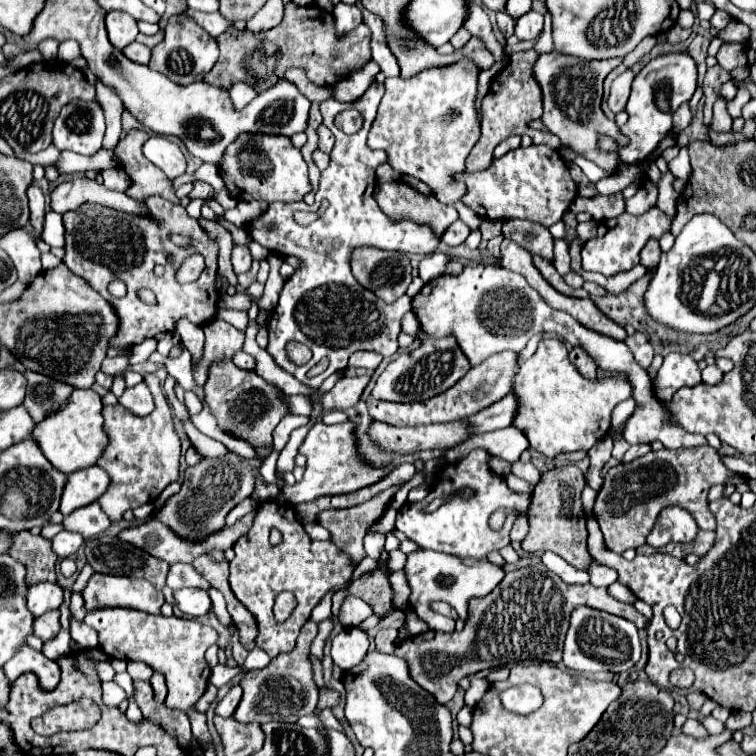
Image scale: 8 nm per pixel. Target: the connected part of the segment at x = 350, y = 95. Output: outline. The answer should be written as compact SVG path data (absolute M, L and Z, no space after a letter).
M370 60L360 72L344 78L342 82L330 86L332 90L332 98L336 98L338 102L352 102L352 100L358 100L362 96L362 92L366 92L368 88L368 82L374 80L374 76L380 72L380 66Z

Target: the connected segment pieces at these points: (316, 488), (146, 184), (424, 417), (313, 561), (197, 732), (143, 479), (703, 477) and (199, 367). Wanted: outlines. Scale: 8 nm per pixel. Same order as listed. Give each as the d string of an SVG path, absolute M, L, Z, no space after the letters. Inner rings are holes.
M316 422L306 440L300 444L298 452L304 454L308 458L306 462L306 472L302 482L294 485L285 485L282 493L288 502L292 504L300 504L308 502L308 500L316 500L322 496L336 496L336 494L348 494L348 492L356 492L368 484L374 484L378 478L382 478L384 474L390 472L390 468L384 470L376 470L372 466L366 466L360 462L356 450L354 450L354 436L352 436L352 422L344 422L344 424L332 424L326 426L324 422Z
M142 130L128 132L116 146L116 154L124 164L124 170L132 178L132 186L126 190L128 196L136 200L146 200L150 196L162 196L166 200L178 200L172 190L172 182L160 172L156 166L150 164L148 158L142 154L142 146L148 140L148 134Z
M498 352L486 358L482 364L470 368L470 372L460 380L460 384L452 386L448 392L442 392L440 396L434 396L424 402L412 402L412 404L398 404L398 402L382 402L376 398L368 398L368 410L370 416L378 422L386 422L392 426L422 426L422 424L446 424L452 420L460 420L464 416L476 414L496 400L504 398L512 390L514 370L518 368L518 354L516 352Z
M264 502L262 510L256 514L254 526L248 530L248 534L244 534L236 544L234 544L234 560L230 562L230 588L234 592L234 596L254 614L256 622L258 622L258 636L256 636L256 646L262 648L270 658L276 658L280 652L290 652L296 644L296 636L302 628L302 624L310 618L312 608L322 600L322 596L336 584L336 588L344 588L348 578L352 576L354 568L352 564L348 564L348 556L344 556L332 542L318 542L312 540L302 524L298 522L298 516L294 512L294 508L290 504L274 504L274 502ZM276 528L282 534L282 542L272 546L270 544L270 530ZM280 592L292 592L298 600L298 606L294 608L294 612L290 614L290 618L282 624L278 624L274 620L272 614L272 606L274 606L274 598Z
M102 608L90 612L86 614L84 624L88 624L98 632L98 644L106 656L118 660L138 660L148 664L152 670L160 672L166 678L168 686L168 696L164 704L168 708L178 708L186 712L192 722L194 738L198 742L200 740L210 742L206 714L198 712L194 706L208 688L210 666L204 660L204 652L218 638L214 628L190 618L176 618L176 616L166 618L146 612L132 612L128 608Z
M154 374L144 376L154 400L154 412L148 416L132 416L124 406L106 406L104 432L108 436L108 446L98 458L98 466L110 476L108 490L100 496L100 506L104 514L118 522L126 510L134 510L146 502L154 502L160 492L174 480L178 480L178 460L180 460L180 440L174 430L172 410L164 398L162 384Z
M708 444L684 450L664 448L660 452L648 452L632 462L612 466L604 476L604 484L594 504L594 516L604 534L604 544L618 554L628 548L642 546L656 522L656 516L670 504L678 504L694 514L694 520L702 530L714 530L716 518L708 510L706 496L710 486L726 484L730 478L742 476L724 468L718 452Z
M222 318L212 320L204 326L206 344L200 362L192 364L192 376L198 386L204 386L208 380L208 370L218 360L232 360L236 352L244 346L244 332L236 330L232 324L228 324Z

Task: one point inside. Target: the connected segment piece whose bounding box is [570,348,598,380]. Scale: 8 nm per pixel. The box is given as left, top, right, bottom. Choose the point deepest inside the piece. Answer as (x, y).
(586, 367)

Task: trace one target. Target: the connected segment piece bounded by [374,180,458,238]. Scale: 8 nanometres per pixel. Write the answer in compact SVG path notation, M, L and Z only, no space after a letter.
M404 180L380 184L374 192L374 198L380 210L392 220L414 220L432 230L436 238L444 234L444 230L458 220L456 208L440 204L436 196L424 196L416 192Z

